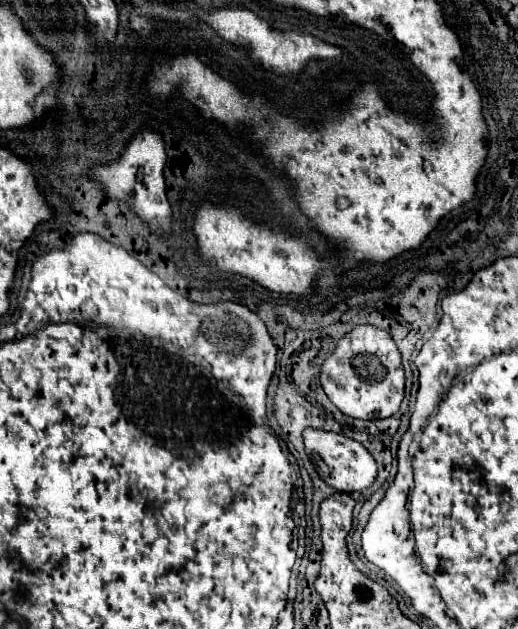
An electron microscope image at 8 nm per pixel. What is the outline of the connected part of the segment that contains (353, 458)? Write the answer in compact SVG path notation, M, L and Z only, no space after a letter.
M306 428L302 432L302 438L304 438L304 450L310 462L314 464L318 476L328 486L336 488L338 492L362 492L370 488L370 484L374 482L378 474L378 468L370 452L360 442L346 438L342 434L336 434L336 432L326 432L326 430L316 430L316 428Z

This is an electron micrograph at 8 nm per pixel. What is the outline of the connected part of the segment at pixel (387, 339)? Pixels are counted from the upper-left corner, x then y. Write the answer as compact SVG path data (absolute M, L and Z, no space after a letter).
M358 326L352 332L348 332L336 346L334 354L326 358L320 372L320 382L330 398L330 402L346 416L360 418L360 420L376 420L376 418L388 418L398 412L402 398L404 398L404 368L400 362L400 352L392 340L392 336L380 328L374 326Z

